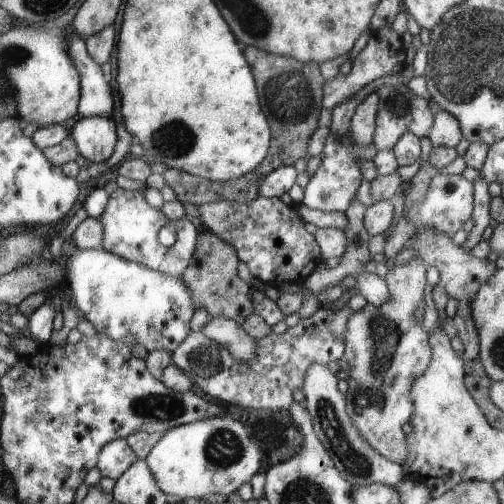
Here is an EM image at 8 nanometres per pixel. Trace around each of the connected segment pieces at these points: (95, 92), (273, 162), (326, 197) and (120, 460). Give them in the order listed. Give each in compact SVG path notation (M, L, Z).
M76 34L70 36L70 50L72 62L75 62L82 83L80 90L79 114L86 118L90 116L110 116L114 110L114 96L112 88L106 82L102 68L95 58L88 54L87 43Z
M258 48L244 50L244 56L256 78L258 98L262 112L270 124L272 140L263 162L262 172L268 174L273 170L290 166L298 158L310 158L308 138L318 128L318 114L322 104L324 78L315 62L298 62L294 58L280 58Z
M329 132L322 152L322 163L316 173L310 178L306 188L304 188L304 198L301 204L314 210L324 212L344 213L351 206L358 186L362 184L363 170L360 164L364 160L372 160L379 152L374 143L368 146L358 146L354 144L349 136L338 136L334 132Z
M125 439L110 441L100 450L96 463L101 476L120 478L138 460L136 453Z

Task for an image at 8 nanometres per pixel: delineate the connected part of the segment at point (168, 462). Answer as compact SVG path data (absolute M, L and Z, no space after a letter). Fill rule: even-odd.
M216 416L170 429L148 453L148 464L160 490L176 501L200 500L212 494L232 494L262 468L260 447L247 426L238 420Z

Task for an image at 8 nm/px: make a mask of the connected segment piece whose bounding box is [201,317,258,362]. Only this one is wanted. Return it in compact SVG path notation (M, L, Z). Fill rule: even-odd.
M208 317L208 322L201 331L202 334L231 351L232 356L240 362L250 362L256 358L258 341L248 336L241 324L235 320Z

